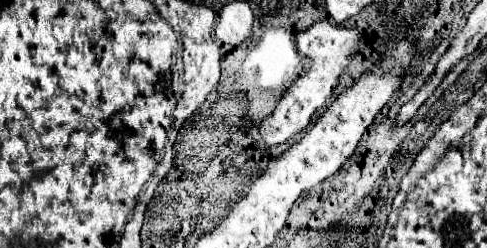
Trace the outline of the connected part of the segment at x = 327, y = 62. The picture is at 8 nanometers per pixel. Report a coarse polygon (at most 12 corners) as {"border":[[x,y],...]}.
{"border":[[315,22],[297,34],[313,60],[259,132],[283,144],[309,126],[359,54],[361,32]]}

